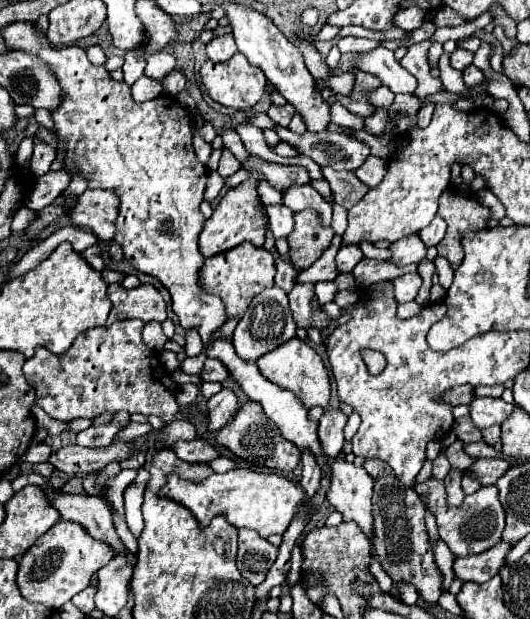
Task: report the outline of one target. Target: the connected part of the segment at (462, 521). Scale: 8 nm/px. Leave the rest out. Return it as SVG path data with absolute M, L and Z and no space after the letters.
M429 478L425 484L415 484L415 490L421 498L427 496L429 510L437 518L439 538L443 538L449 544L449 548L455 556L481 554L481 552L489 550L493 544L501 542L501 532L505 530L505 512L499 502L497 486L483 486L473 496L465 496L465 502L461 504L461 508L447 506L445 486L443 486L443 482L439 482L435 478Z

